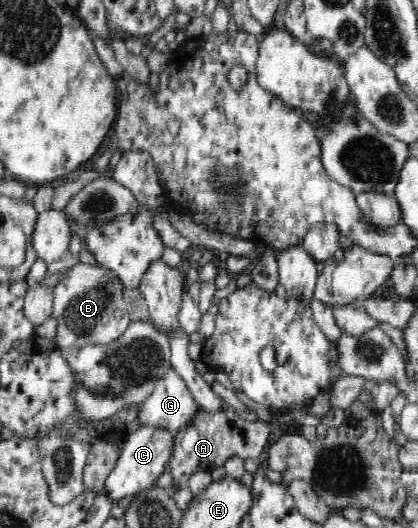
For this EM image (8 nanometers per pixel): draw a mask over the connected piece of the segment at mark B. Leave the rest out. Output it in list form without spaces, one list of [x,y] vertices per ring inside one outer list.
[[[98,261],[94,266],[78,262],[60,274],[62,278],[51,287],[57,346],[66,348],[86,343],[108,343],[125,334],[131,318],[120,274]]]

